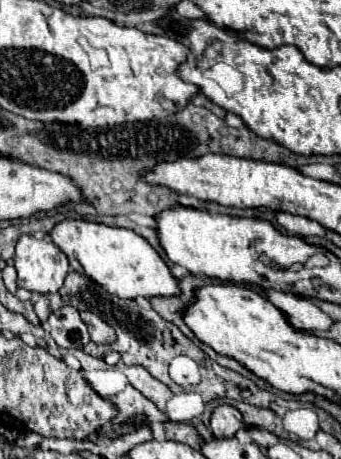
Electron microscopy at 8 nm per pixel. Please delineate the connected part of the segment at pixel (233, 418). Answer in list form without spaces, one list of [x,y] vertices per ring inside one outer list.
[[[219,404],[205,426],[211,430],[211,438],[233,438],[243,428],[243,414],[231,404]]]

